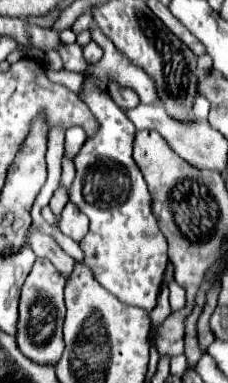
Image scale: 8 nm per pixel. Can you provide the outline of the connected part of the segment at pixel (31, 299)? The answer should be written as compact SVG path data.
M39 257L21 289L17 345L29 359L33 359L37 363L53 363L55 365L55 361L61 357L61 351L63 351L61 327L65 321L63 287L65 287L63 275L53 267L53 263Z

